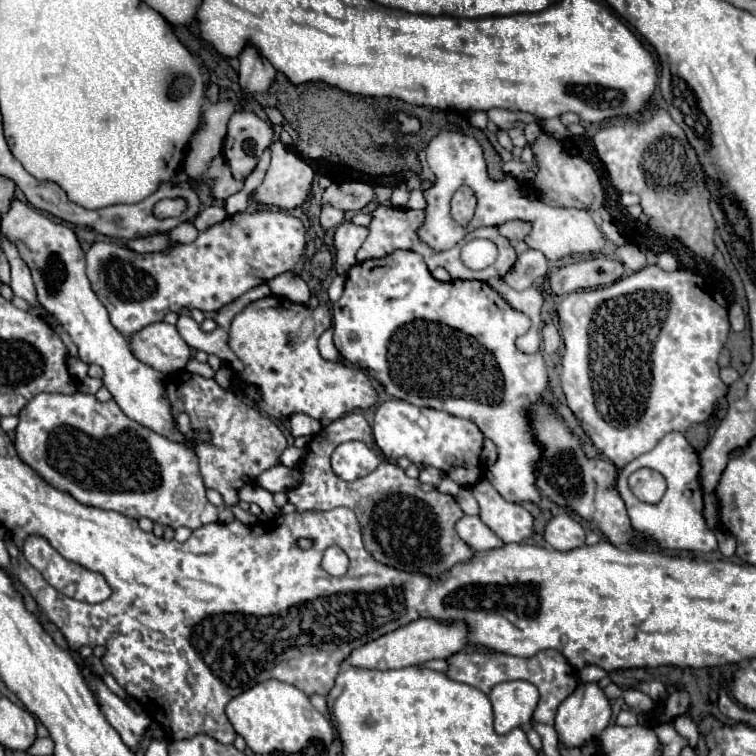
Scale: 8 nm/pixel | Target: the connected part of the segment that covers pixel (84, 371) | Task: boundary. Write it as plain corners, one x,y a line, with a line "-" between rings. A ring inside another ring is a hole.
68,357
66,359
66,365
68,365
68,371
72,373
72,377
76,379
76,381
82,381
86,375
88,375
88,363
84,363
80,357

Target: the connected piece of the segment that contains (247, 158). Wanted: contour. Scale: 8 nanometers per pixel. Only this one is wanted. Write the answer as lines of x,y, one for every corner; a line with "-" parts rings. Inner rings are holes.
252,111
234,113
228,123
228,135
222,153
236,179
244,179
258,163
262,151
272,145
274,127

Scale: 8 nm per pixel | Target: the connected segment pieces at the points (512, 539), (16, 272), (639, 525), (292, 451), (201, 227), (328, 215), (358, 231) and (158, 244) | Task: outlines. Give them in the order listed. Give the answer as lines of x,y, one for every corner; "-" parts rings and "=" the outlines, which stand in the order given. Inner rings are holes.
480,481
472,495
480,503
480,519
504,543
522,543
534,535
532,513
518,503
504,501
488,481
=
2,237
2,249
6,253
6,259
12,267
12,279
10,279
10,287
14,291
16,297
22,297
30,307
38,307
42,309
38,297
36,297
36,287
32,283
32,275
30,275
30,269
24,265
24,261
20,261
18,253
16,253
16,247
14,245
8,245
8,241
=
678,431
664,435
652,451
642,453
640,457
630,461
620,471
620,477
618,477
620,497
626,503
626,511
628,511
632,529
638,535
642,535
644,541
654,543
660,549
678,549
678,551
710,553
710,551
718,549
716,535
712,529
706,527
706,519
702,513
702,489
700,489
700,481
698,481
698,471
700,471
698,453
686,441
686,437
-
642,467
648,467
648,469
662,473
666,483
668,483
668,489
666,489
666,493
658,505
648,505
644,501
640,501
628,487
628,477
=
290,445
290,447
286,447
286,451
282,453
280,463
286,465
286,467
298,467
300,461
302,461
302,455
304,455
304,449
298,449
298,447
=
214,205
214,207
206,207
204,211
200,211
200,213
196,215
196,219
194,219
194,225
196,225
198,231
206,231
206,229
210,229
212,225
224,221
226,217
228,217
226,209
=
322,207
322,215
320,215
320,223
322,229
330,229
332,225
340,225
344,221
344,211
334,209
334,207
=
344,221
334,233
334,271
338,275
346,275
348,269
356,263
356,251
364,243
368,235
366,227
358,227
354,223
=
150,235
150,237
128,241
128,247
134,249
136,253
156,253
156,251
170,249
172,243
168,235

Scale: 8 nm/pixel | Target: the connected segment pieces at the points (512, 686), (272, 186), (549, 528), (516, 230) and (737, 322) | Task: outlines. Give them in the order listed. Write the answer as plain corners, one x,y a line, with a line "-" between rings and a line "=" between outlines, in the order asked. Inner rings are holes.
528,681
498,683
488,697
494,709
494,729
500,735
528,725
540,699
538,689
=
276,141
264,183
256,189
256,199
290,211
304,203
314,177
315,171
296,152
=
564,513
564,515
556,515
546,525
544,539
558,551
572,551
572,549
584,545
586,533
578,521
574,521
572,517
568,517
=
514,219
514,221
510,221
510,223
504,223
504,225
500,225
498,227
500,229
500,233
506,237
506,239
510,239
510,241
522,241
528,233
530,233
530,223
528,221
520,221
520,219
=
730,305
730,323
732,323
732,331
742,331
746,325
746,315
742,311
740,305

